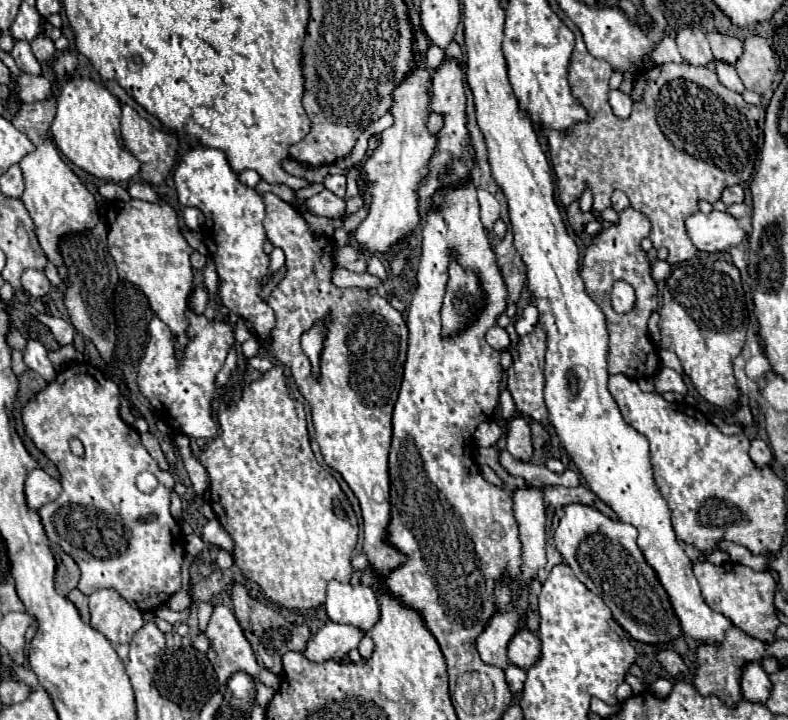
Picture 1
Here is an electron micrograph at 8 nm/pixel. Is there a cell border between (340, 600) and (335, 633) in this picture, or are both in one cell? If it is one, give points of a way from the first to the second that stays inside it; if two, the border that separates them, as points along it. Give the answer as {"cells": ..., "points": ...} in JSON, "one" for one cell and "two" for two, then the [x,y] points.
{"cells":"two","points":[[326,619],[331,622],[336,622],[337,624],[346,624],[349,626],[354,626],[355,628],[362,630],[365,634]]}

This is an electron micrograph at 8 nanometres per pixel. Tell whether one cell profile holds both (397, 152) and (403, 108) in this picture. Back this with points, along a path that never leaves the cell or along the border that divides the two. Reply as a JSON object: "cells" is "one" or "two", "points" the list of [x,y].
{"cells":"one","points":[[399,130]]}

